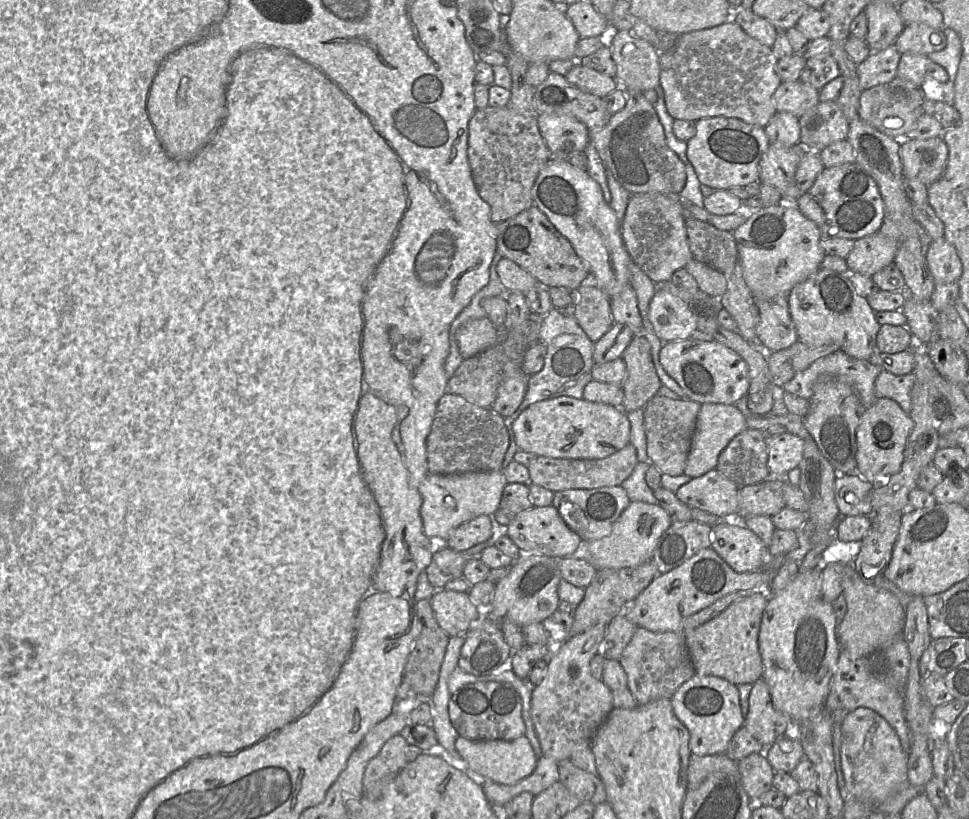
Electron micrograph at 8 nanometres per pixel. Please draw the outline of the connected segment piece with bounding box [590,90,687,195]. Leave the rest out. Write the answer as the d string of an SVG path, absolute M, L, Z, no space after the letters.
M626 90L626 106L612 115L610 121L597 131L591 131L591 140L605 166L630 195L644 193L663 193L679 195L686 184L685 165L666 143L665 133L654 106L647 101L642 92Z

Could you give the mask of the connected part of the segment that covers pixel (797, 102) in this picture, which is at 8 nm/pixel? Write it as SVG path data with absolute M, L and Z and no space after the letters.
M801 80L781 82L773 95L776 111L788 112L798 118L819 102L819 91Z

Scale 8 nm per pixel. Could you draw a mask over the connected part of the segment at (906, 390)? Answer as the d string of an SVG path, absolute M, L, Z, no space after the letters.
M882 369L875 381L875 399L892 399L904 412L909 413L911 410L911 391L914 382L915 377L913 373L894 375Z

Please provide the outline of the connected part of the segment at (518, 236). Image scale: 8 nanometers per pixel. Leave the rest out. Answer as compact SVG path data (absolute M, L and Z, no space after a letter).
M534 205L515 217L496 224L496 237L497 251L501 257L518 264L546 288L565 288L575 293L589 281L587 267L572 244Z

